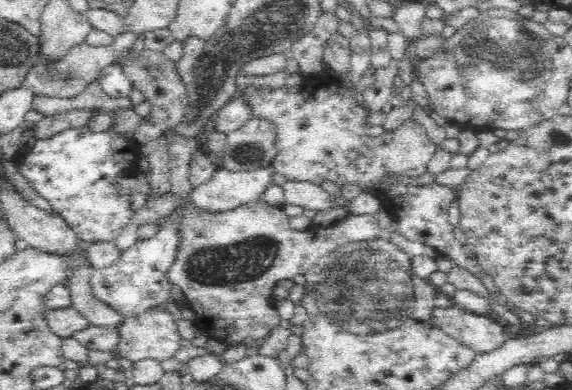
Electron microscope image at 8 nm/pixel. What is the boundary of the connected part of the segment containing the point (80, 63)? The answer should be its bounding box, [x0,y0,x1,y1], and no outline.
[22,30,139,98]

